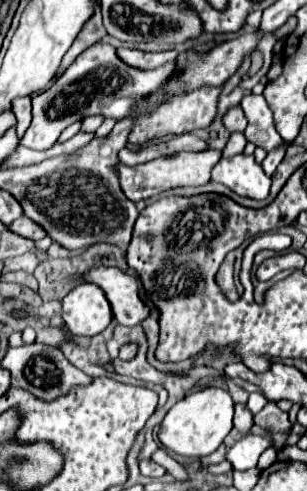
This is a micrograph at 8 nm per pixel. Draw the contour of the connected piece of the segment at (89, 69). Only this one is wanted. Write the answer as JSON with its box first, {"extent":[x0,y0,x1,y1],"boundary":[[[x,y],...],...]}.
{"extent":[21,41,175,149],"boundary":[[[97,41],[95,45],[87,47],[69,67],[67,71],[55,81],[47,91],[33,95],[33,121],[31,127],[25,131],[21,145],[29,149],[49,149],[61,131],[75,123],[77,119],[81,121],[87,115],[101,113],[105,117],[115,117],[121,119],[129,115],[133,103],[141,97],[147,95],[167,83],[175,69],[175,61],[155,69],[155,71],[139,71],[129,65],[125,65],[117,55],[115,47]]]}

